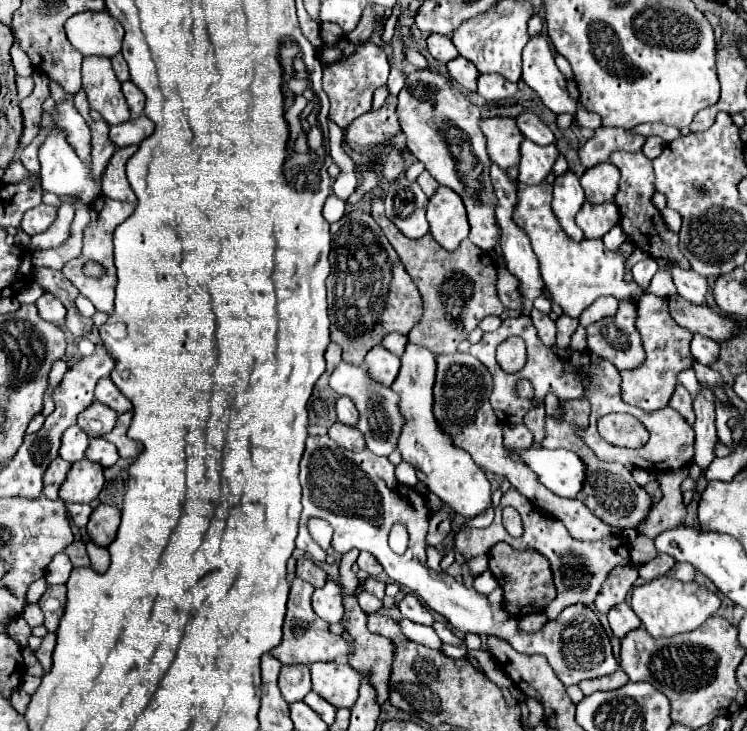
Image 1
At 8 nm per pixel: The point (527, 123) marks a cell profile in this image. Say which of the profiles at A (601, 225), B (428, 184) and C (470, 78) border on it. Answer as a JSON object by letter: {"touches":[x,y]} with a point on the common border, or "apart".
{"A":"apart","B":"apart","C":"apart"}

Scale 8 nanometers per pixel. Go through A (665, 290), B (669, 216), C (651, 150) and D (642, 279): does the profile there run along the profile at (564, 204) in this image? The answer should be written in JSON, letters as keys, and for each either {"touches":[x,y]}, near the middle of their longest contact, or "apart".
{"A":{"touches":[558,220]},"B":"apart","C":"apart","D":"apart"}

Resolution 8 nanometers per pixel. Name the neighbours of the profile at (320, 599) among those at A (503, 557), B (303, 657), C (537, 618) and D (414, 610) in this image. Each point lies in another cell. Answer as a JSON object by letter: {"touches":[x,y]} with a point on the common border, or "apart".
{"A":"apart","B":{"touches":[314,610]},"C":"apart","D":"apart"}

